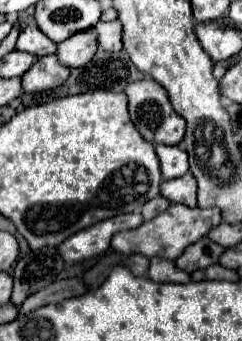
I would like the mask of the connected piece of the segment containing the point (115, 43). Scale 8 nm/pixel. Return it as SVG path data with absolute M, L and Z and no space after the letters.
M99 21L99 23L93 27L93 31L95 31L95 35L97 35L97 43L99 43L105 51L111 51L111 53L121 51L123 43L121 43L121 23L119 23L119 21L109 21L109 23Z

